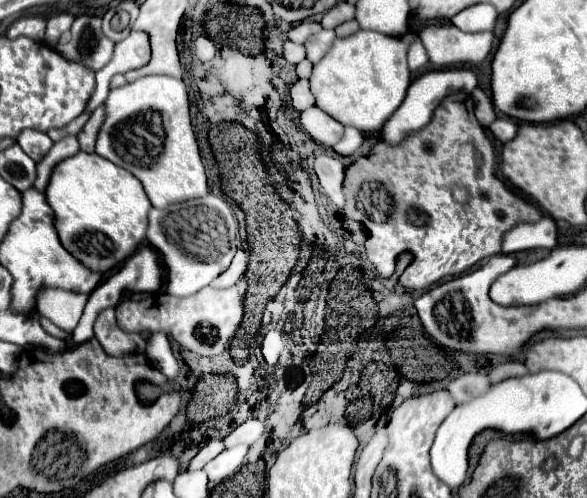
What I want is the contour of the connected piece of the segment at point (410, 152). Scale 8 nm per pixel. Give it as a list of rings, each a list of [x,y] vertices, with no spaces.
[[[467,93],[447,95],[435,109],[431,123],[421,131],[413,131],[403,143],[389,145],[377,141],[367,157],[359,157],[345,171],[345,215],[365,225],[367,259],[377,269],[379,277],[391,277],[395,259],[403,251],[413,253],[413,263],[399,275],[399,283],[407,289],[427,289],[445,277],[455,277],[471,269],[485,257],[501,253],[501,241],[507,229],[519,223],[537,223],[541,213],[535,205],[521,199],[495,177],[495,151],[475,119],[473,99]]]

